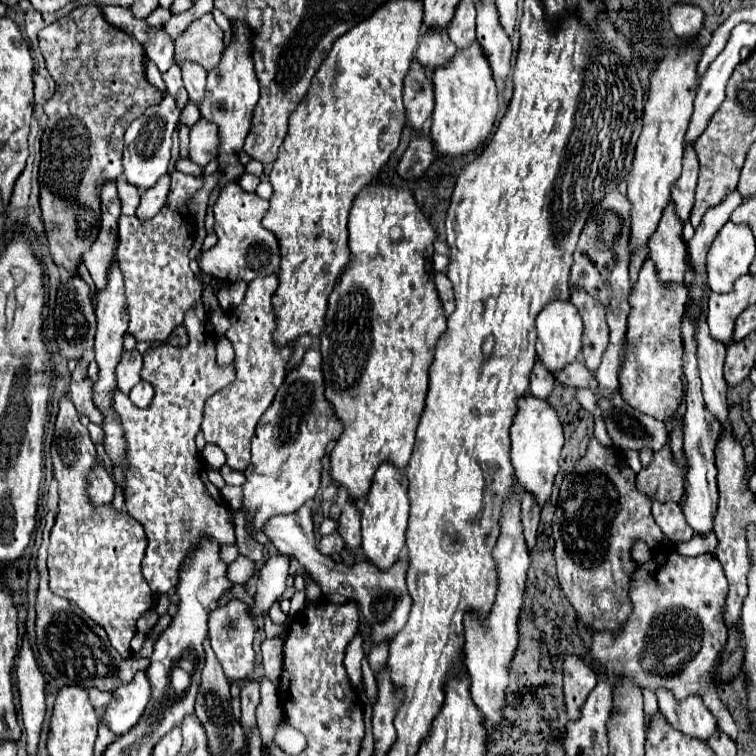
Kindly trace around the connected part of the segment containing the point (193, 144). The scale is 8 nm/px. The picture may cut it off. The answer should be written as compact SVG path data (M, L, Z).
M204 117L190 127L190 161L206 167L216 159L220 135L216 135L216 123L208 123Z

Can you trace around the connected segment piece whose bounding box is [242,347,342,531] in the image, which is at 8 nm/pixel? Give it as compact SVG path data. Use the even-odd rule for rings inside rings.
M310 347L300 365L296 365L274 397L272 407L260 417L252 439L252 463L244 471L246 483L242 509L246 511L246 529L262 531L262 525L274 515L296 511L308 499L314 499L320 487L322 457L326 447L342 433L342 423L336 417L332 403L324 397L322 355Z

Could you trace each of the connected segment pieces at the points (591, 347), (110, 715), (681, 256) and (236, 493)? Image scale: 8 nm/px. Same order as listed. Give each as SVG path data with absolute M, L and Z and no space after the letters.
M578 287L570 289L570 301L578 307L580 317L584 321L584 337L582 337L582 353L586 359L588 371L596 371L602 359L602 353L608 345L608 325L606 325L606 311L592 295L580 291Z
M138 671L132 683L118 687L113 692L113 698L108 707L102 713L102 719L106 719L108 727L122 735L124 731L130 731L138 721L140 715L144 715L144 709L150 701L150 681L144 671Z
M672 201L662 213L662 219L648 239L650 245L650 259L656 263L656 269L660 273L660 279L664 283L680 283L684 281L686 271L686 241L682 239L682 223L676 219L676 209L672 207Z
M224 487L222 489L222 497L226 499L226 503L232 507L232 509L240 509L240 487Z

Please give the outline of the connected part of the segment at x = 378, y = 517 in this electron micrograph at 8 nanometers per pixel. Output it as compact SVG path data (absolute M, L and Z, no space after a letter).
M382 463L372 479L372 487L366 495L366 505L362 507L362 549L364 555L380 569L388 569L400 559L404 541L406 541L406 525L408 525L408 479L406 473L392 463Z

